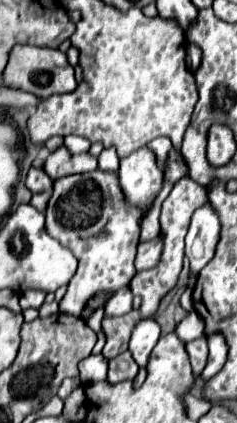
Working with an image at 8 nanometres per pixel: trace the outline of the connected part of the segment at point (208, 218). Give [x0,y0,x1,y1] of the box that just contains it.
[185,201,221,273]

